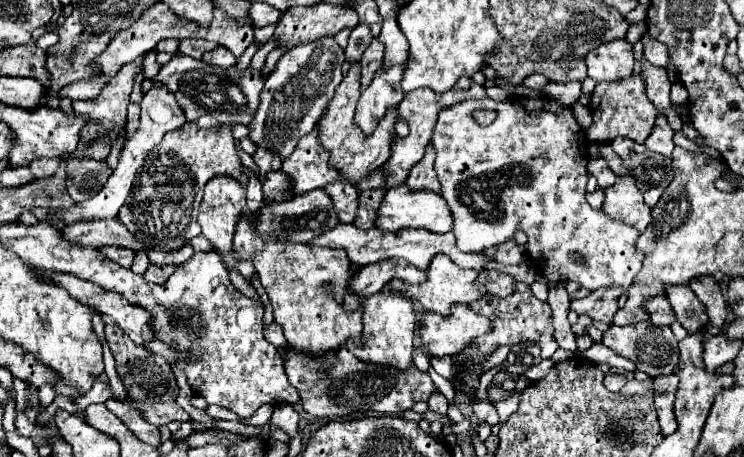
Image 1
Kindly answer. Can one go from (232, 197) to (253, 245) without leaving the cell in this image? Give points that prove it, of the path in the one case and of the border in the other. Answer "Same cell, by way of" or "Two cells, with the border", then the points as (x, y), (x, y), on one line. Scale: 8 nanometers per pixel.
Two cells, with the border (232, 250), (235, 231), (238, 228), (239, 221), (242, 220), (243, 215), (245, 215), (247, 211)

